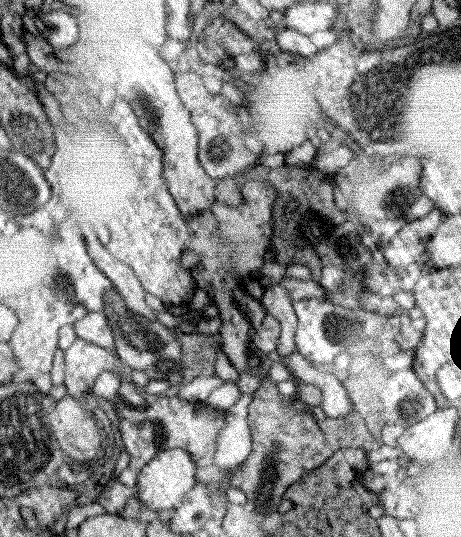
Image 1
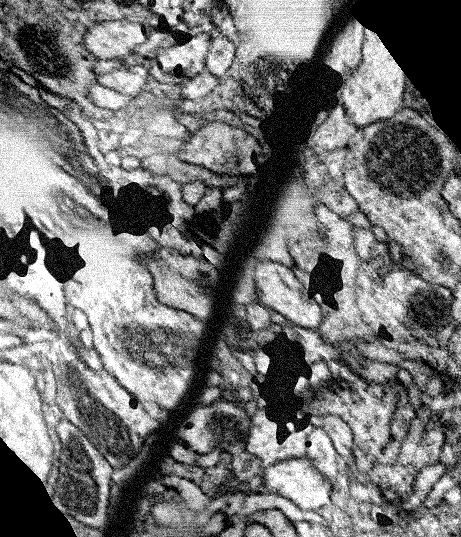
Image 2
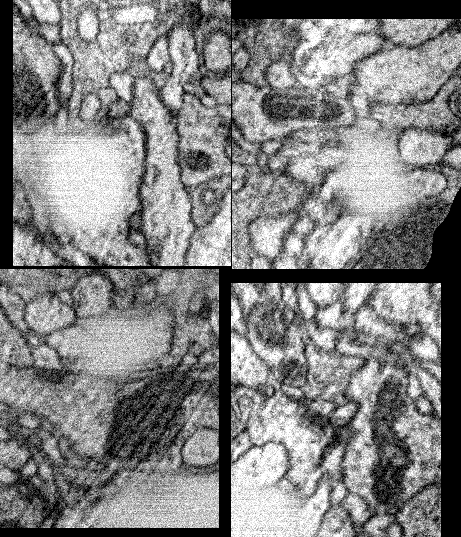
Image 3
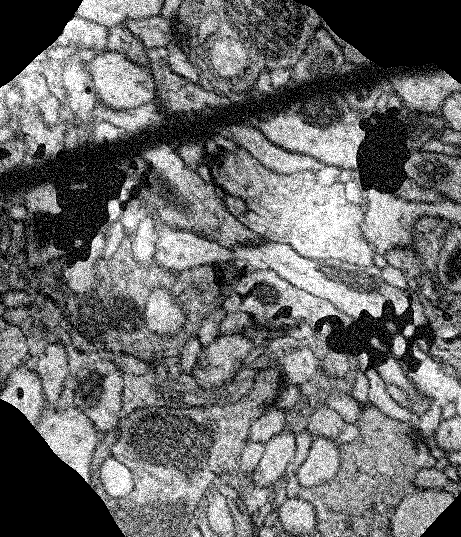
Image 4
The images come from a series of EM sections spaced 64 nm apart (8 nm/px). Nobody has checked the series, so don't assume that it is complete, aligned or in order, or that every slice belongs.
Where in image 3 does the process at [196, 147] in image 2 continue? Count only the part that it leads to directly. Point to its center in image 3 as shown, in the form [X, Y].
[8, 453]

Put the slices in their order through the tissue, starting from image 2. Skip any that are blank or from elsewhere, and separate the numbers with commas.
2, 4, 1, 3

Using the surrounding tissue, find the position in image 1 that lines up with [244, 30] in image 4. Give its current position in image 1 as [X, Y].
[44, 437]

